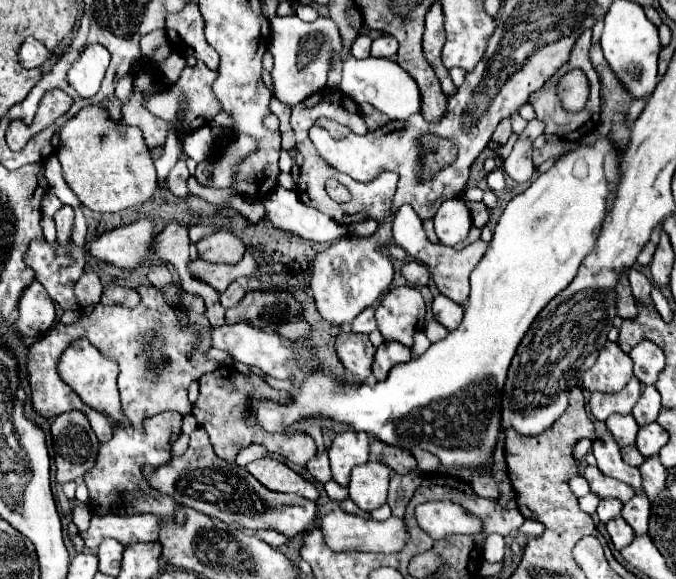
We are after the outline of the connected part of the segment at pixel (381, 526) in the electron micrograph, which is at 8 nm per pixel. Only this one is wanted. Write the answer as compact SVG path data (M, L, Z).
M341 508L331 510L331 512L321 520L321 530L323 530L323 534L325 534L327 544L329 544L335 552L341 552L341 550L399 552L399 550L403 550L403 546L405 546L407 540L409 540L409 532L407 532L407 526L405 526L405 520L403 520L403 518L391 516L391 518L385 520L385 522L379 522L379 520L373 520L373 518L365 520L365 518L361 518L361 516L347 514L347 512L343 512Z

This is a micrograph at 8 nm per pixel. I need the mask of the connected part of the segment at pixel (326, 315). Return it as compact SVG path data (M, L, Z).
M393 214L387 218L383 226L377 228L373 236L369 238L347 236L345 240L339 240L321 254L317 254L311 270L311 290L323 320L335 326L349 324L357 314L363 312L363 308L373 306L375 300L383 294L383 290L389 288L393 280L393 266L383 246L391 240L391 222Z

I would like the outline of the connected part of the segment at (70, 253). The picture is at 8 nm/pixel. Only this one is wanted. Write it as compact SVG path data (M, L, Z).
M33 240L29 244L27 256L25 256L25 264L35 272L35 280L45 286L45 290L51 296L51 300L57 302L63 310L75 310L79 306L77 298L73 294L73 286L81 278L83 268L85 268L85 252L81 248L77 248L71 242L69 250L63 250L63 246L57 246L57 250L53 250L47 240Z

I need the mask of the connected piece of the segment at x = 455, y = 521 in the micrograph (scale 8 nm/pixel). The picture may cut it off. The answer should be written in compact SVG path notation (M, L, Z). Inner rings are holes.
M425 502L415 508L419 526L433 538L443 540L451 534L479 534L483 522L463 506L453 502Z

